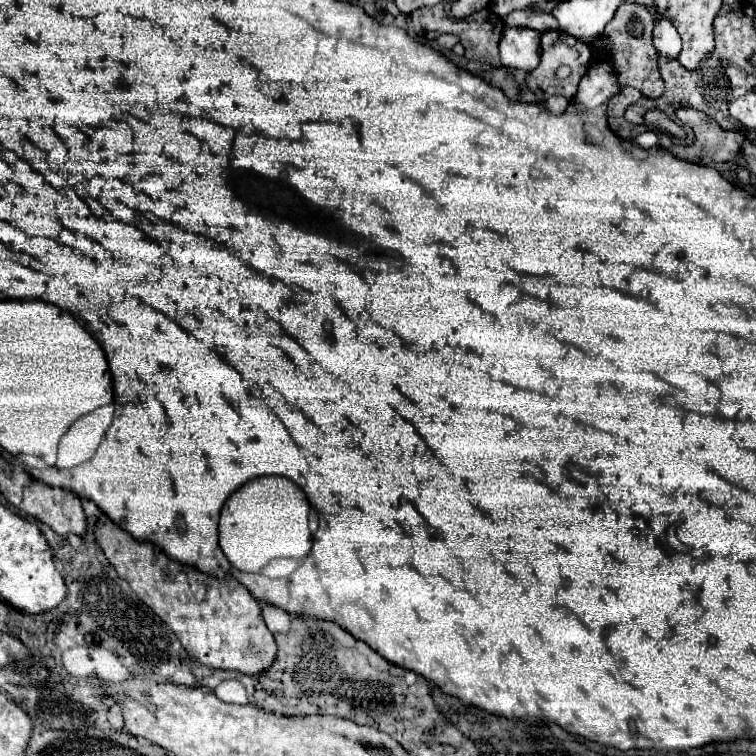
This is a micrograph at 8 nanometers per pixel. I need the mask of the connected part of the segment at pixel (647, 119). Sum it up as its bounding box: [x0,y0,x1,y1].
[643,108,683,140]

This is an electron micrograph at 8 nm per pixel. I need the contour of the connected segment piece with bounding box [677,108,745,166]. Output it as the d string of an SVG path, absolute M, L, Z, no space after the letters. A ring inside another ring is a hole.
M691 108L681 110L681 124L687 124L695 134L693 146L677 148L677 156L681 160L689 160L703 166L719 162L737 162L745 136L741 136L739 132L723 130L707 114Z

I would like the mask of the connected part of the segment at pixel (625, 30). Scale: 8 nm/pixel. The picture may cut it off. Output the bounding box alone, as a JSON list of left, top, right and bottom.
[591,2,665,100]

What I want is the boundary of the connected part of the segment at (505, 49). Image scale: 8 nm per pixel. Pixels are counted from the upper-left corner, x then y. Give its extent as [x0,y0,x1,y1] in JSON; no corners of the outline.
[501,28,541,72]

